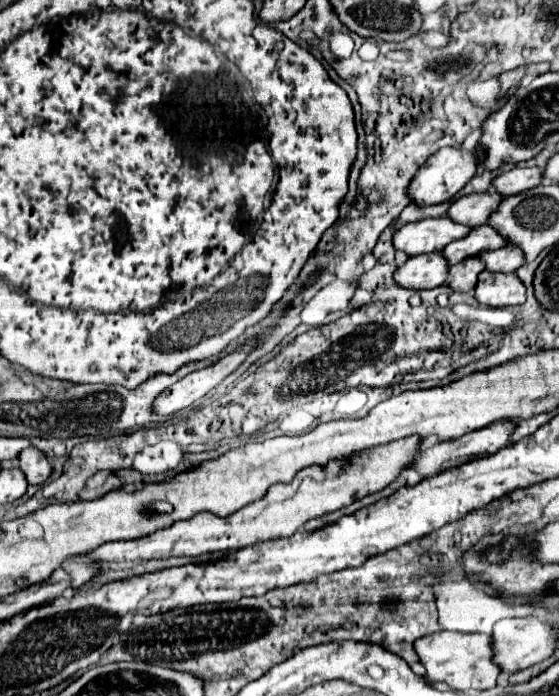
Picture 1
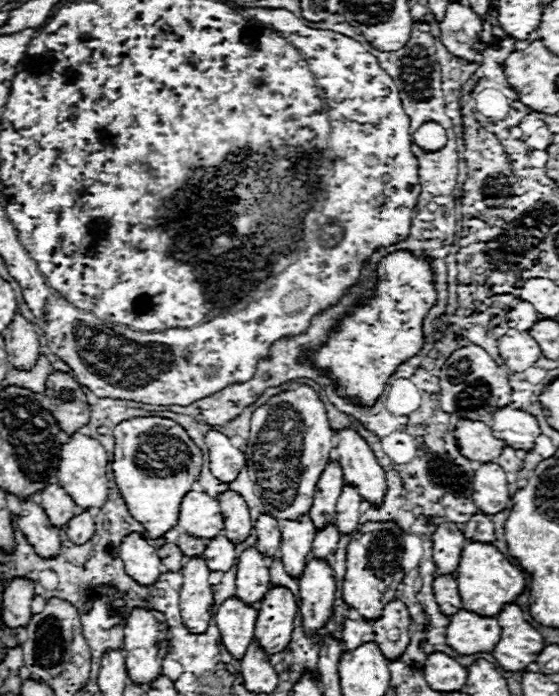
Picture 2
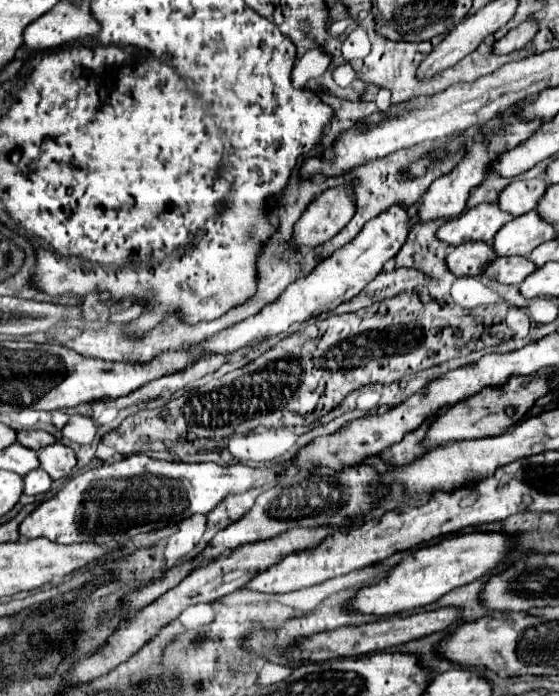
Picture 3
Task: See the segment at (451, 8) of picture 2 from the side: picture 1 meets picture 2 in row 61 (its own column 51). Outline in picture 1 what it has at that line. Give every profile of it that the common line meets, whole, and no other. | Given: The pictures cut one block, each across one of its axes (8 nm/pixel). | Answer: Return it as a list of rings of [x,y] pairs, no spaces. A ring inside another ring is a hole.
[[[30,446],[20,456],[20,468],[28,478],[28,484],[42,484],[52,476],[52,464],[44,452]]]

